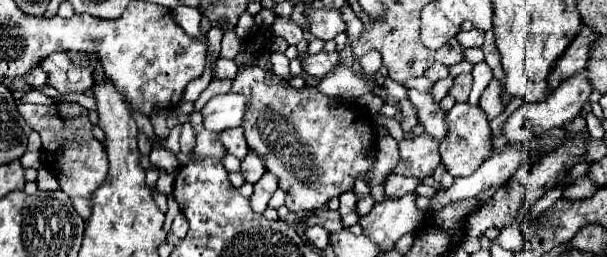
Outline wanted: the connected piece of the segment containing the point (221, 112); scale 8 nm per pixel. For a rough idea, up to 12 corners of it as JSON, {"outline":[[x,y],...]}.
{"outline":[[213,96],[201,110],[213,132],[241,126],[247,98]]}

